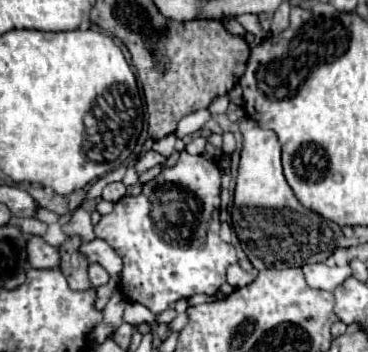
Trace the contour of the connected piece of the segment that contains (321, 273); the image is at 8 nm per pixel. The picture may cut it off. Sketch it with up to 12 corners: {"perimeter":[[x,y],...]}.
{"perimeter":[[324,263],[302,267],[314,289],[334,291],[352,277],[352,269]]}

